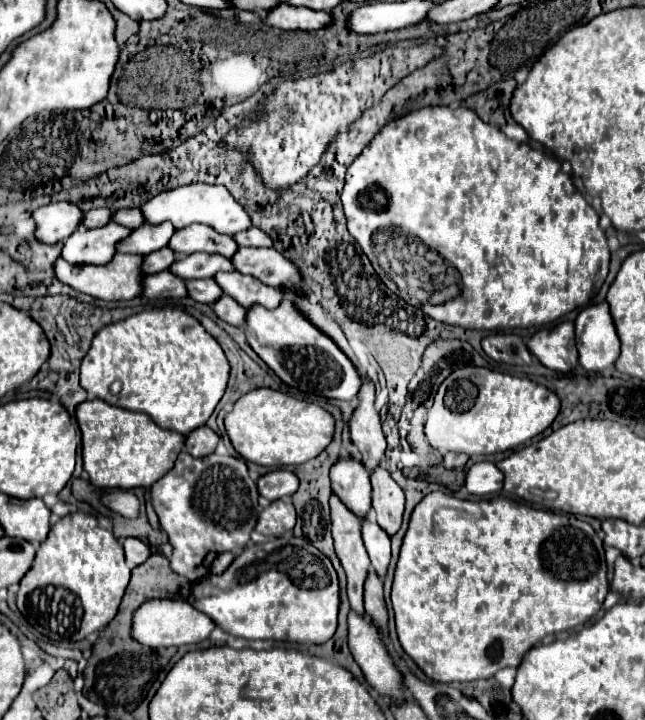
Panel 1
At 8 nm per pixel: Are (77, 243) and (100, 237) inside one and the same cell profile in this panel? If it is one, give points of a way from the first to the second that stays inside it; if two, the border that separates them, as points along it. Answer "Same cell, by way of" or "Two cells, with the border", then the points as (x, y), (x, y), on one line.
Same cell, by way of (78, 242)

